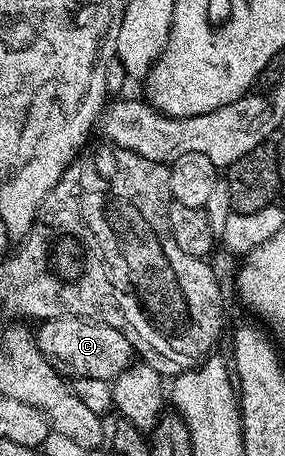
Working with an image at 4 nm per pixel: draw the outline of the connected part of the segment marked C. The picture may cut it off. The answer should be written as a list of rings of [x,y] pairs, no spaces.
[[[67,317],[42,321],[36,327],[35,341],[43,356],[62,371],[70,370],[70,375],[107,383],[112,383],[124,370],[128,370],[135,358],[133,346],[123,331],[91,319]]]

